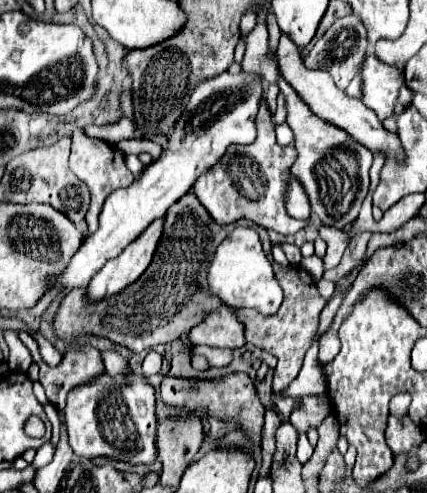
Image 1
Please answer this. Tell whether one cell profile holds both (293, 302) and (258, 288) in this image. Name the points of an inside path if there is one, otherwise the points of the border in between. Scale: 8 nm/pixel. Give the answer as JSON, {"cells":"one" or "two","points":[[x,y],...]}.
{"cells":"two","points":[[276,278],[278,280],[278,283],[282,285],[282,289],[284,292],[283,303],[281,304],[281,306]]}

